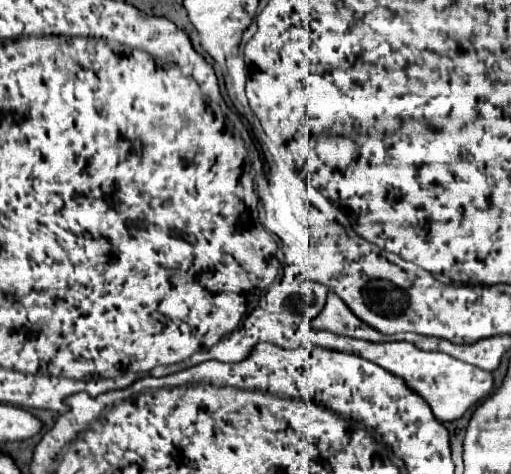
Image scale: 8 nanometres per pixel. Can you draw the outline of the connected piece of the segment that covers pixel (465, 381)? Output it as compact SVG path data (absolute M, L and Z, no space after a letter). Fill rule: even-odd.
M312 330L310 342L322 348L356 354L382 366L390 374L402 378L410 390L414 390L418 396L426 400L438 422L454 422L462 418L478 400L486 398L494 386L494 378L490 372L480 370L472 364L466 364L442 352L424 352L410 342L386 342L386 344L356 342L356 338L340 338L338 334L324 334L324 330Z

